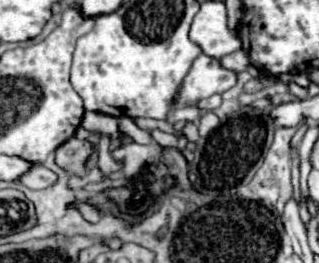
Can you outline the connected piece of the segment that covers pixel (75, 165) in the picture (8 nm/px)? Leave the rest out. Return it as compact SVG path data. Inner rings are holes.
M72 137L70 141L66 141L64 145L60 145L56 149L56 163L70 173L86 175L84 163L90 153L92 153L92 147L88 141L80 141L80 139Z

